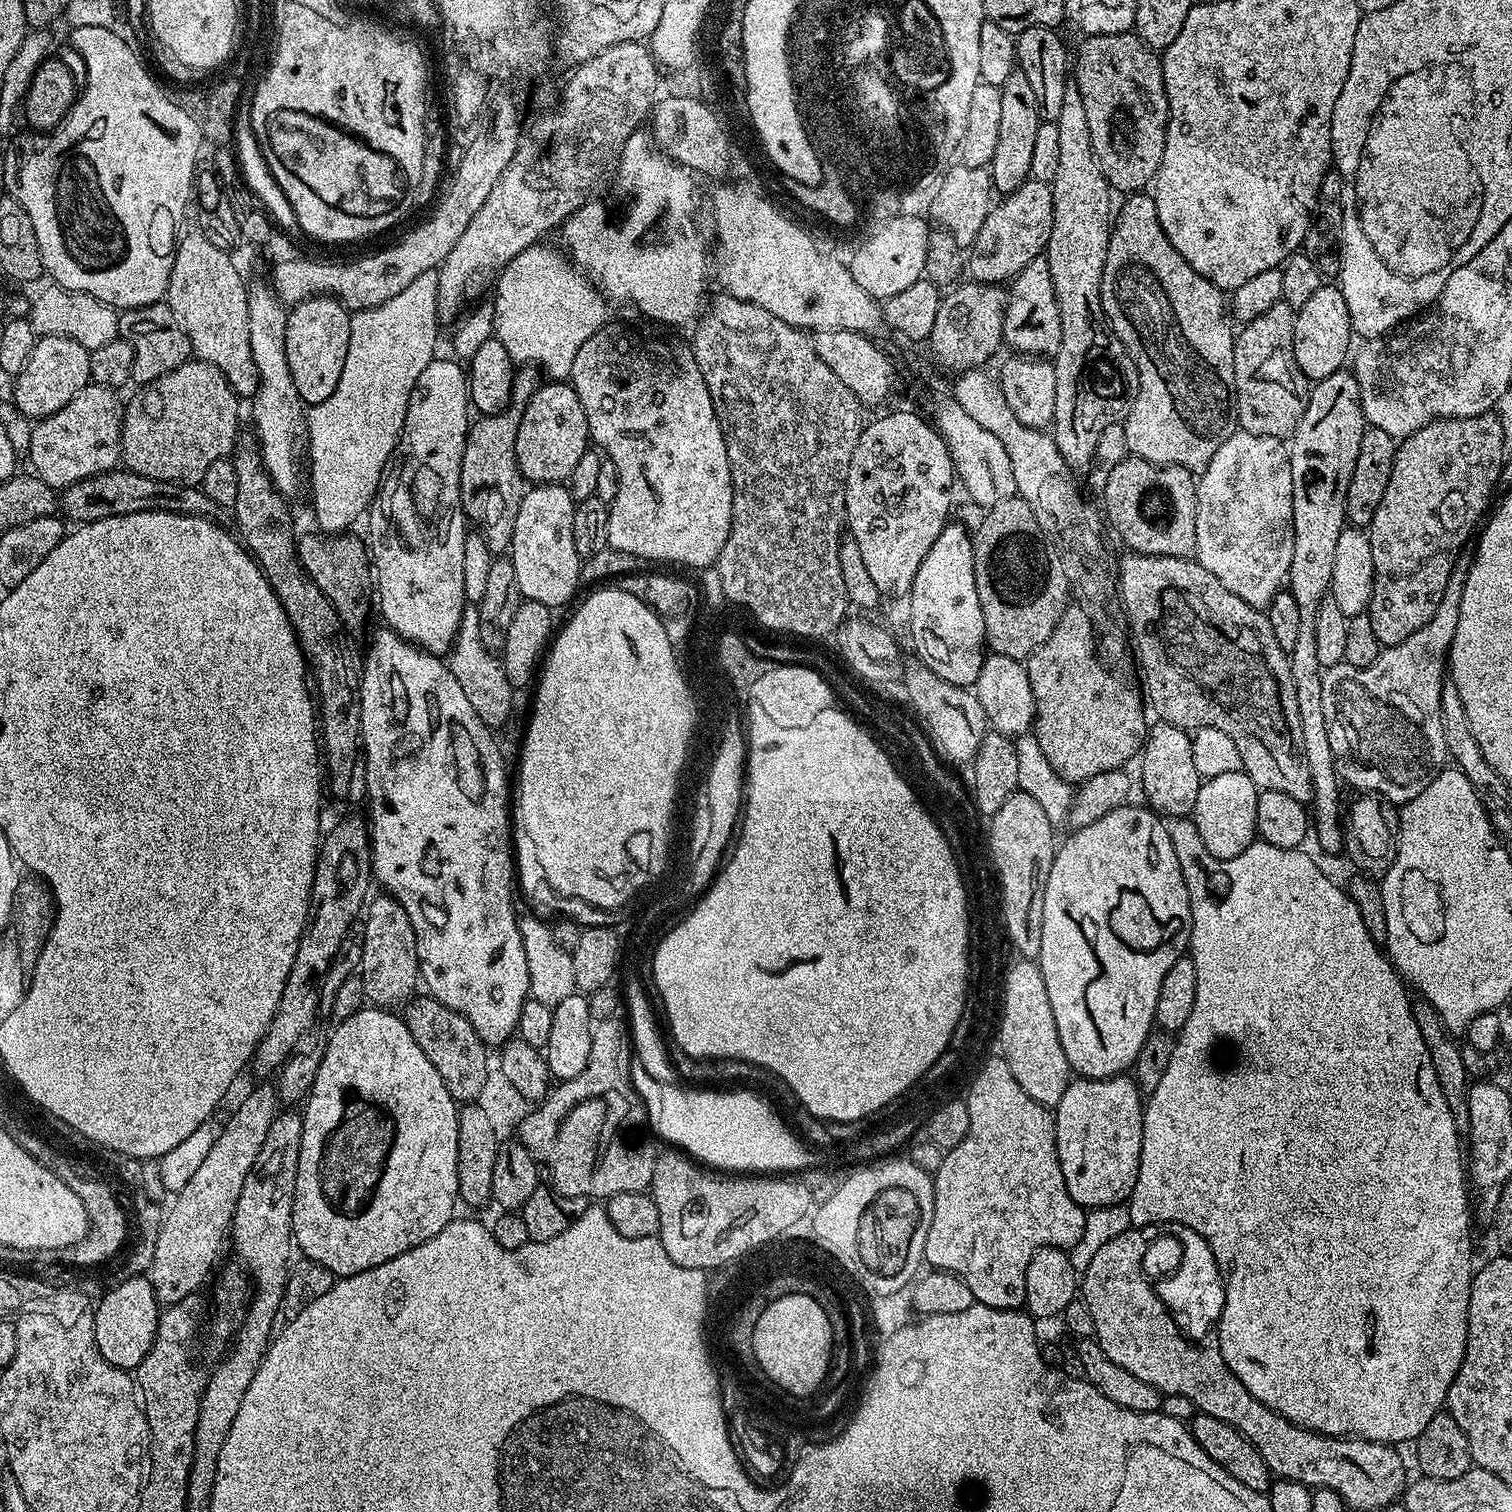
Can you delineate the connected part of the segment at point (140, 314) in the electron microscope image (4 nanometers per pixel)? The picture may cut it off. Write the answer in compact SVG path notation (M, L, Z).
M157 302L141 308L130 308L120 312L120 336L133 347L133 372L131 379L143 386L178 370L193 355L190 338L178 322L174 310L167 303Z

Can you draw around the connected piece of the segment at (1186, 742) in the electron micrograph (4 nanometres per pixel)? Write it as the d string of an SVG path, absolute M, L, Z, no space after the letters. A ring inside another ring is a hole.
M1156 722L1148 729L1142 751L1138 756L1140 764L1140 784L1144 787L1147 807L1161 817L1191 817L1194 802L1198 798L1198 790L1202 777L1198 774L1198 766L1194 766L1194 750L1192 737L1187 731L1173 724Z

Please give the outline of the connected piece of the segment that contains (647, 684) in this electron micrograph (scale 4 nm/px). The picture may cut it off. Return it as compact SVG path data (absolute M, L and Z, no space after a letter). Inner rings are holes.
M600 586L589 592L592 593L577 606L568 625L555 633L547 649L538 676L540 685L536 688L532 717L524 732L520 777L514 780L514 803L510 808L514 852L524 852L524 856L528 856L528 864L532 864L532 860L540 860L540 864L544 864L544 872L548 872L548 880L556 884L556 894L564 898L568 898L568 884L572 884L572 895L580 892L580 876L572 876L572 880L568 880L568 872L580 872L580 864L584 864L584 860L592 860L592 864L596 864L596 860L608 860L608 856L612 856L612 860L620 856L620 864L624 864L624 856L628 856L628 852L620 852L620 848L640 848L640 880L648 880L652 872L660 869L660 860L664 860L664 836L668 836L668 804L672 804L672 784L676 780L676 768L680 768L680 760L684 757L688 728L692 728L692 700L688 700L688 692L684 692L684 683L680 681L680 672L676 672L676 664L672 664L677 651L670 638L666 638L660 619L644 602L634 598L634 594L626 594L626 590L619 586Z

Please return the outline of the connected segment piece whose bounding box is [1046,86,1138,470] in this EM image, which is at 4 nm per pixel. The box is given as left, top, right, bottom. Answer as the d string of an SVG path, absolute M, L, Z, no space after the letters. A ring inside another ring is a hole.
M1065 87L1062 110L1054 123L1058 126L1058 171L1050 181L1054 222L1046 259L1062 322L1062 346L1054 358L1056 385L1050 432L1069 468L1079 470L1093 463L1100 435L1128 415L1138 387L1138 370L1122 342L1112 335L1102 310L1100 283L1114 223L1113 193L1096 161L1086 110L1076 87Z

